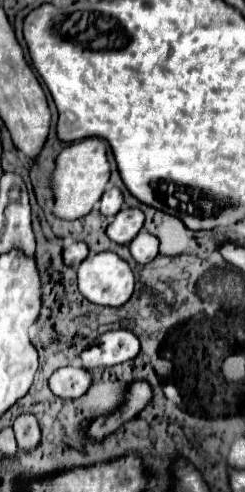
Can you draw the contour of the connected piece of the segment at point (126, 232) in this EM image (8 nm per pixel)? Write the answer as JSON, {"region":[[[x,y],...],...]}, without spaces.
{"region":[[[138,207],[122,209],[108,225],[108,237],[116,243],[130,243],[144,225],[144,213]]]}

